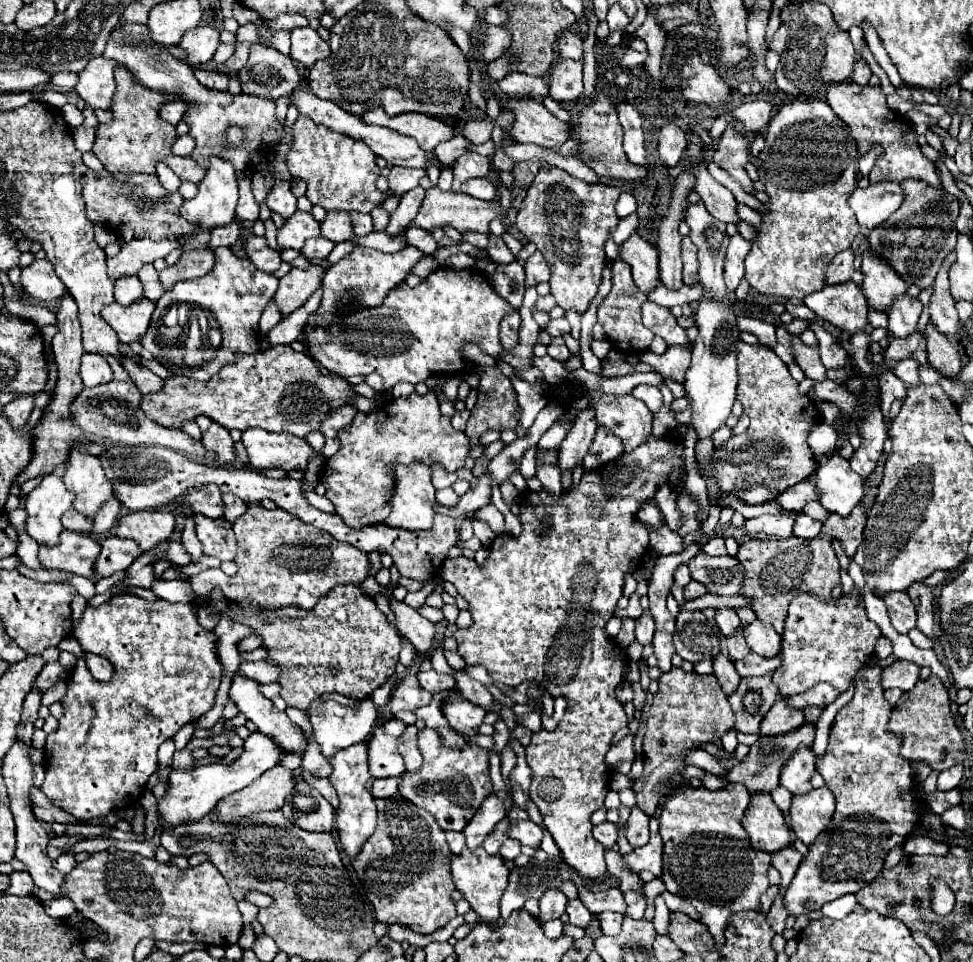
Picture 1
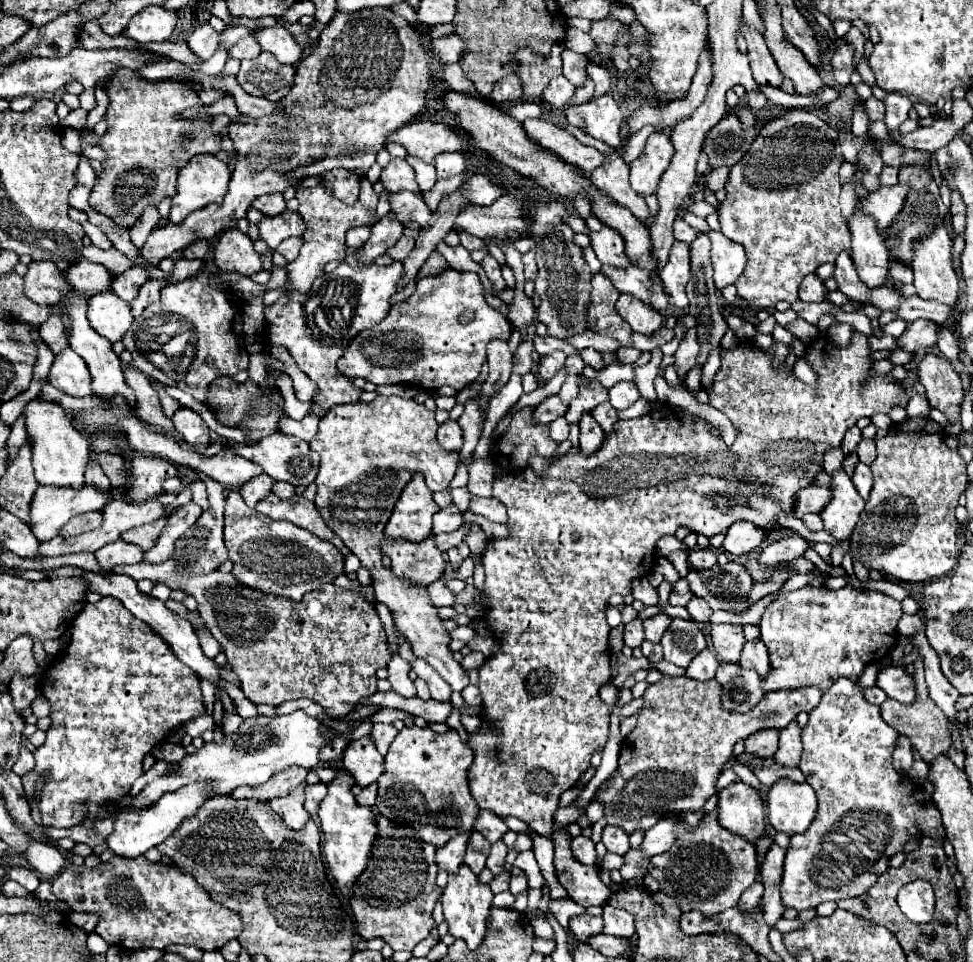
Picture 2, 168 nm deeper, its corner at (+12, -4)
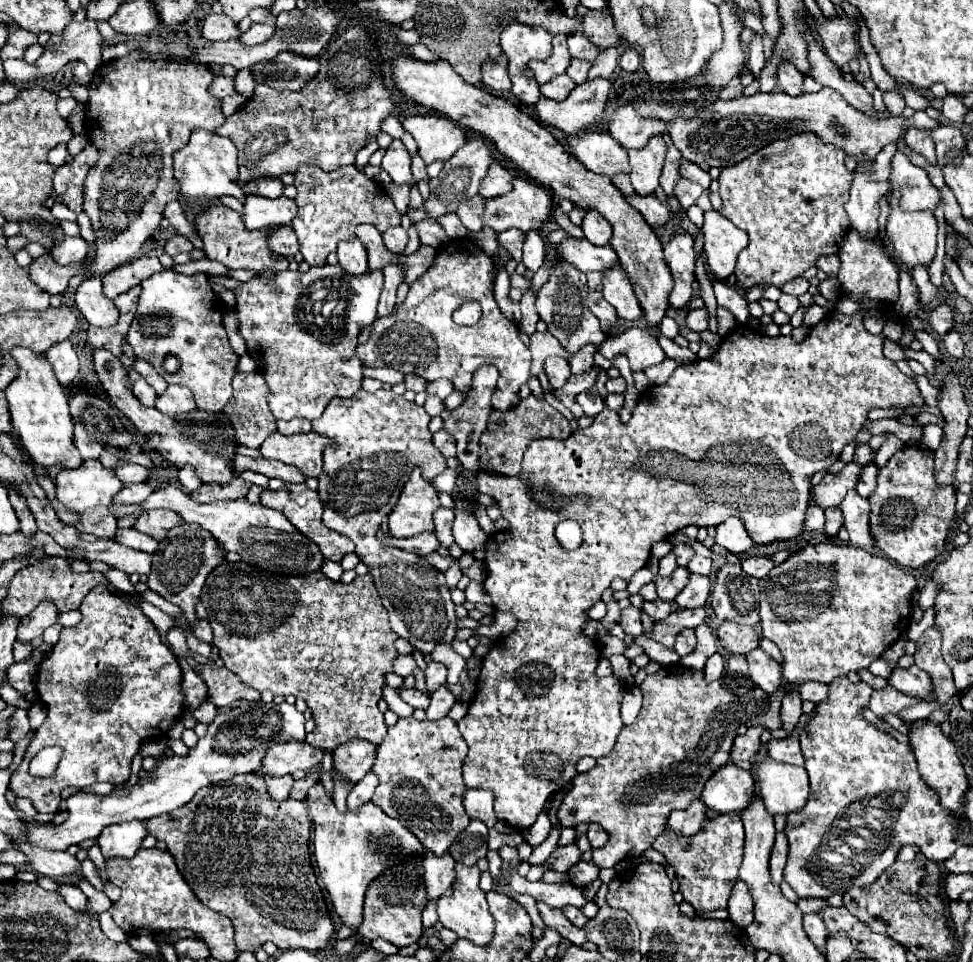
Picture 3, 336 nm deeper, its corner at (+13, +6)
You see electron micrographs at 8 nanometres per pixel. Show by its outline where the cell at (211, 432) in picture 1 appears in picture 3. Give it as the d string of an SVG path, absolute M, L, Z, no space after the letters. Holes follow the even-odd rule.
M167 386L165 392L157 394L155 408L167 416L185 416L195 410L195 400L185 386Z

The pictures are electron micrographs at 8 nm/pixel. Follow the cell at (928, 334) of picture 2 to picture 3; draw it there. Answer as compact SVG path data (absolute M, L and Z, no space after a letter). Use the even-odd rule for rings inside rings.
M941 304L939 308L929 312L929 324L941 336L953 328L953 318L955 318L955 314L953 314L953 308L949 304Z

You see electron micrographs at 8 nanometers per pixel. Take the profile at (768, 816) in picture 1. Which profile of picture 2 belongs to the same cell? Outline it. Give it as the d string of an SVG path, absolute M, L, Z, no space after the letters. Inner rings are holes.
M734 782L720 790L718 796L718 822L732 834L756 844L758 838L766 834L764 802L760 794L744 782Z

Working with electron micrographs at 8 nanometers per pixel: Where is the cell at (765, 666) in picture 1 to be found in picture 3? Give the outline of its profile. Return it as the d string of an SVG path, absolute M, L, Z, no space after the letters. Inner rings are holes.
M717 652L717 654L713 654L713 656L707 660L705 668L703 668L705 680L707 680L707 682L719 680L719 678L723 676L723 666L725 666L725 660L723 660L723 656L721 656L719 652Z

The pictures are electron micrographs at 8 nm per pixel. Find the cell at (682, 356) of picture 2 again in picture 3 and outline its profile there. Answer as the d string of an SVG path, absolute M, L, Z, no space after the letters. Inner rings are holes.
M705 306L695 308L695 310L689 312L687 328L691 328L693 332L703 332L703 330L707 330L707 326L709 326L709 314L707 314Z

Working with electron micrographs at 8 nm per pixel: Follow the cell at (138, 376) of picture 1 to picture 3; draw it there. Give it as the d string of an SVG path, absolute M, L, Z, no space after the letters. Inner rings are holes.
M129 370L129 378L131 378L133 394L137 396L137 400L139 400L143 406L155 406L157 394L155 394L153 388L145 382L145 378L143 378L143 376L137 376L137 372L133 372L133 370Z

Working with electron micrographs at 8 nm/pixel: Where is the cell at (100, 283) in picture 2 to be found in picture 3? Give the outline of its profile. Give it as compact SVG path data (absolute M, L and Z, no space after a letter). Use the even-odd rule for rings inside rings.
M65 236L59 244L55 244L49 254L57 264L81 262L87 254L87 242L81 236Z

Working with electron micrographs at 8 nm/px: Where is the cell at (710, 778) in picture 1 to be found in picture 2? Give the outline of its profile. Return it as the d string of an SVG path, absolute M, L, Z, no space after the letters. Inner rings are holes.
M790 722L786 730L780 732L780 744L774 754L774 762L782 764L786 768L798 768L800 766L800 756L802 756L802 740L800 740L802 728L798 722Z

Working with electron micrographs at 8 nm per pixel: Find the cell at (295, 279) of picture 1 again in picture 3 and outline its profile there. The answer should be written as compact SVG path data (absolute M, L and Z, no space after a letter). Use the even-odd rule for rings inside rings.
M301 164L295 170L295 184L297 188L297 218L291 222L295 230L301 252L305 254L305 262L309 266L323 266L327 254L337 250L341 240L355 238L355 228L359 224L373 224L381 234L391 228L399 226L401 214L397 212L393 200L387 196L383 186L371 178L367 178L355 166L345 166L335 172L323 172L317 166Z

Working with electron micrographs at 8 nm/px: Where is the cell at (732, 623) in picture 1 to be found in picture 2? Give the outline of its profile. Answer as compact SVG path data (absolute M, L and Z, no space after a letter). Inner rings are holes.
M692 598L688 604L686 604L686 610L690 612L692 620L700 622L700 624L710 624L710 616L712 616L712 608L708 606L708 602L704 598Z

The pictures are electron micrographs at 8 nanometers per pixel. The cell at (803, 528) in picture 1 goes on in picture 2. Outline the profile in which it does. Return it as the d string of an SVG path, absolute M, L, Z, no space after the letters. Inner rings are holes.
M784 530L782 538L766 544L762 548L762 552L760 552L762 570L774 570L778 564L790 562L790 560L802 556L808 548L810 548L810 544L798 532Z

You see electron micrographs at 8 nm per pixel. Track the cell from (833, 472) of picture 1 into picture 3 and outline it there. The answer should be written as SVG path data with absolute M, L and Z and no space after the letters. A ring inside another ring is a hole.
M855 490L847 492L845 500L841 502L841 510L843 510L843 526L851 536L851 544L861 548L875 546L875 538L869 530L869 514L871 514L869 500L861 498Z

